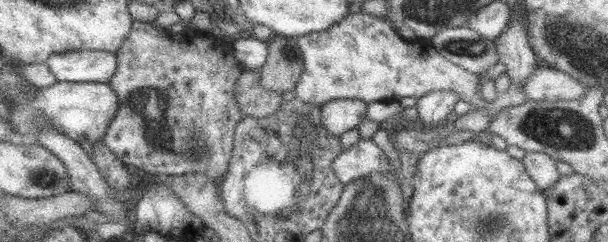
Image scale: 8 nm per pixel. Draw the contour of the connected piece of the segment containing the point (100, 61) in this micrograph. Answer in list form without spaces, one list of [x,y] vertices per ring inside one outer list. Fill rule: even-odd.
[[[107,51],[55,53],[46,62],[56,80],[69,83],[106,83],[118,70],[118,56]]]

